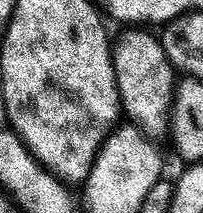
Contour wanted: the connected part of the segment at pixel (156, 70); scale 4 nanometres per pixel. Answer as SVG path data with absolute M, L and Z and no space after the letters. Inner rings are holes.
M147 29L124 30L127 32L120 39L114 40L115 76L122 110L126 114L128 111L136 119L132 119L136 124L154 133L158 127L168 126L177 86L177 71L171 66L171 60L165 53L160 36L150 35L143 30Z

